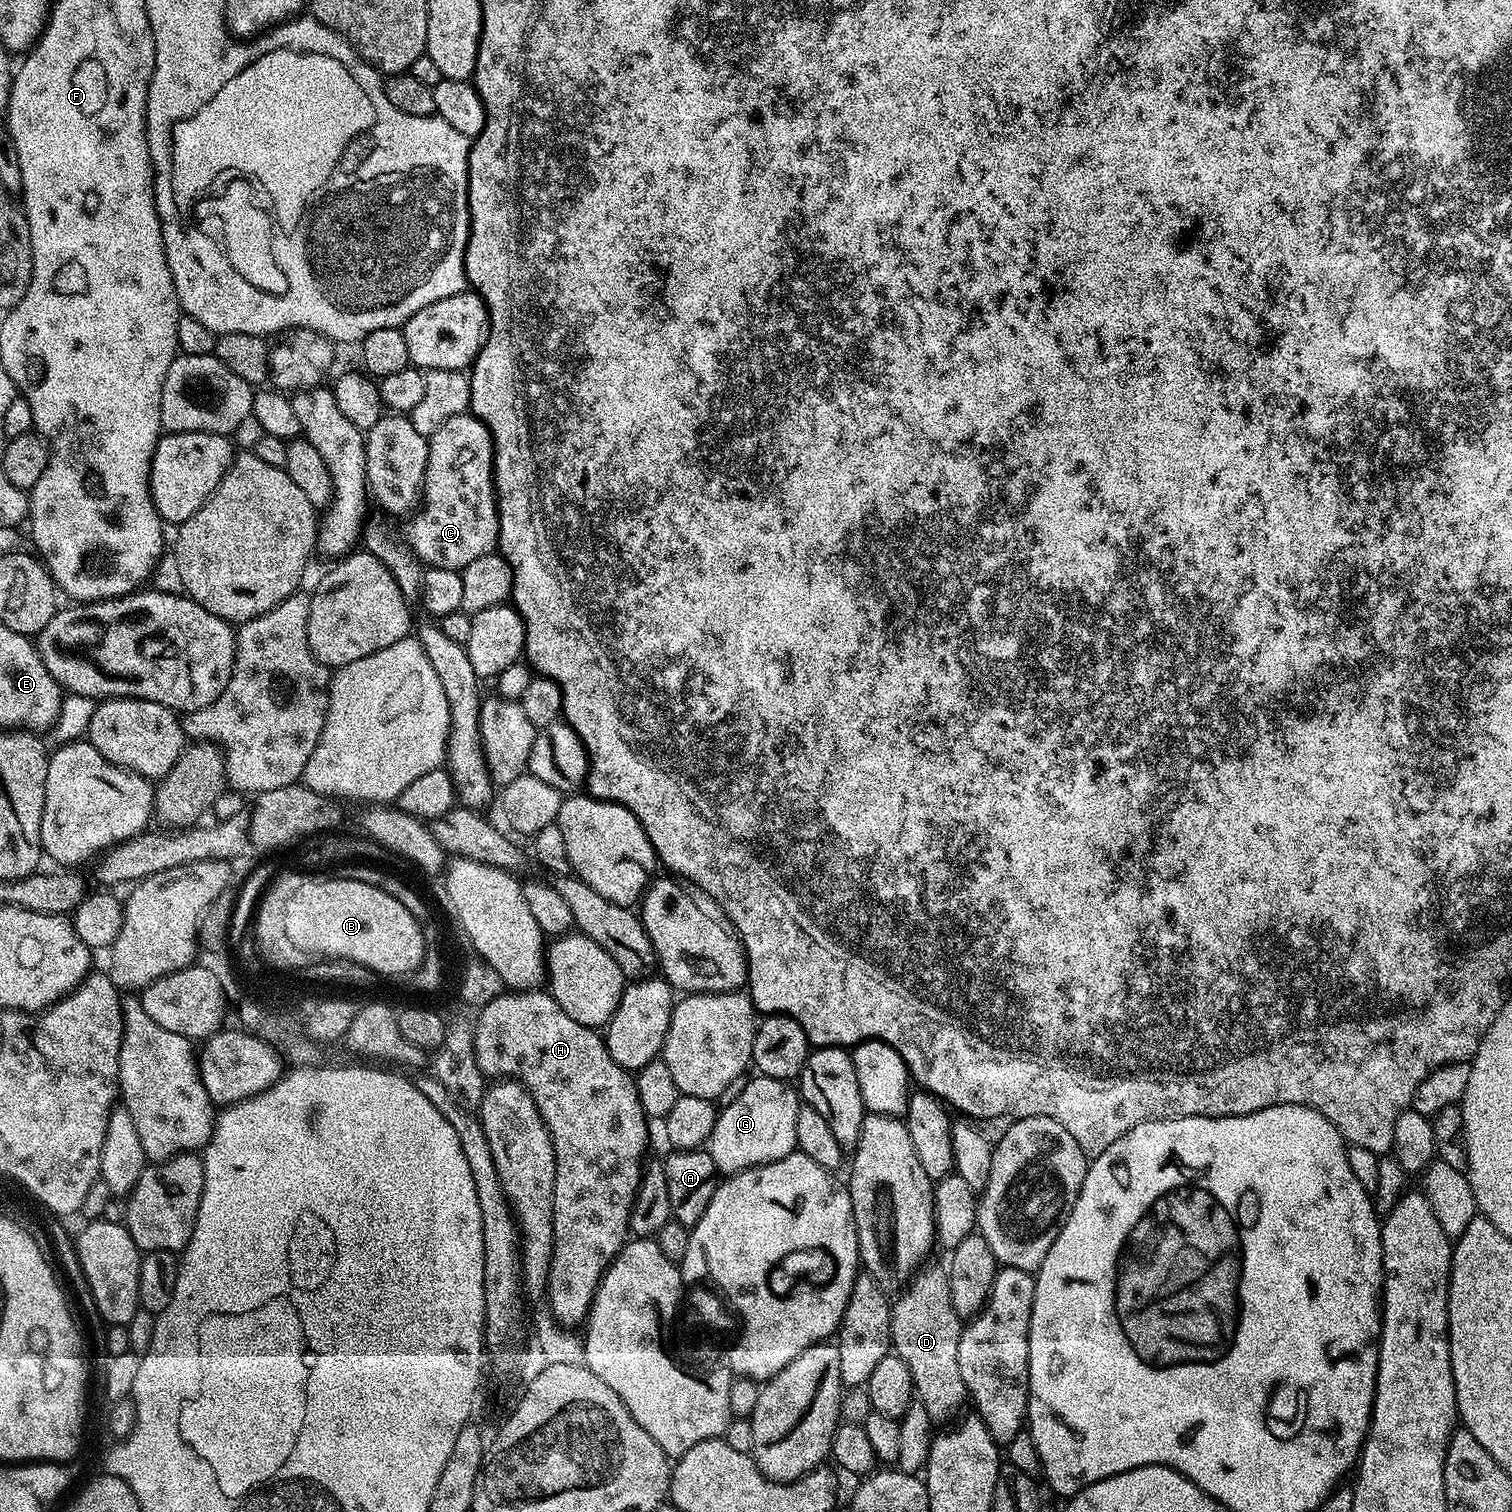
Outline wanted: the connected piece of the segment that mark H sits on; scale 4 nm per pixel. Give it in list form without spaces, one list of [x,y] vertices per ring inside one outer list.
[[[506,990],[498,998],[494,998],[494,1002],[490,1002],[485,1008],[479,1009],[475,1013],[476,1020],[474,1019],[474,1027],[472,1029],[472,1037],[474,1038],[474,1054],[476,1055],[476,1062],[478,1066],[482,1069],[485,1077],[488,1078],[507,1078],[510,1080],[518,1080],[521,1084],[527,1088],[528,1093],[534,1098],[534,1102],[538,1108],[538,1114],[542,1114],[544,1119],[544,1124],[548,1127],[548,1133],[552,1139],[552,1145],[554,1146],[554,1158],[556,1159],[556,1177],[554,1178],[554,1206],[552,1207],[552,1261],[548,1267],[548,1284],[546,1287],[546,1301],[548,1300],[547,1307],[552,1313],[552,1319],[556,1321],[557,1324],[572,1330],[577,1326],[583,1325],[588,1318],[588,1311],[592,1305],[592,1299],[596,1293],[596,1287],[600,1285],[600,1280],[604,1276],[604,1271],[612,1265],[612,1260],[617,1254],[621,1252],[624,1248],[626,1241],[630,1236],[630,1229],[628,1223],[630,1222],[630,1214],[632,1213],[632,1203],[636,1200],[636,1192],[640,1189],[640,1177],[644,1170],[644,1165],[646,1163],[646,1155],[644,1156],[644,1151],[648,1148],[648,1124],[650,1124],[649,1117],[645,1116],[642,1110],[642,1102],[638,1102],[638,1090],[636,1089],[636,1081],[634,1079],[633,1073],[629,1072],[628,1069],[618,1066],[618,1062],[614,1062],[614,1058],[610,1058],[608,1053],[608,1048],[604,1044],[604,1037],[601,1035],[597,1029],[587,1028],[582,1026],[578,1022],[574,1022],[574,1018],[570,1018],[570,1014],[566,1014],[558,1006],[558,1002],[551,996],[547,991],[544,990]]]

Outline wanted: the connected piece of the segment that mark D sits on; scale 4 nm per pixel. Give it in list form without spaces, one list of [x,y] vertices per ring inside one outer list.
[[[921,1267],[895,1297],[892,1304],[892,1347],[895,1355],[906,1362],[915,1399],[926,1406],[926,1414],[930,1414],[934,1422],[951,1421],[957,1415],[955,1412],[964,1402],[966,1404],[962,1375],[958,1370],[962,1318],[954,1310],[954,1298],[950,1298],[947,1271],[943,1267],[928,1267]]]

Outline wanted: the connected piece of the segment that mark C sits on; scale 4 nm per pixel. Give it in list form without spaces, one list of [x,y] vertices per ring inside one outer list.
[[[465,414],[446,418],[446,422],[442,422],[442,426],[427,437],[427,442],[429,456],[422,503],[411,517],[413,520],[405,526],[404,532],[402,530],[402,539],[422,565],[463,570],[474,562],[474,558],[482,558],[493,552],[500,538],[500,516],[496,512],[496,486],[492,478],[492,435],[476,416]]]

